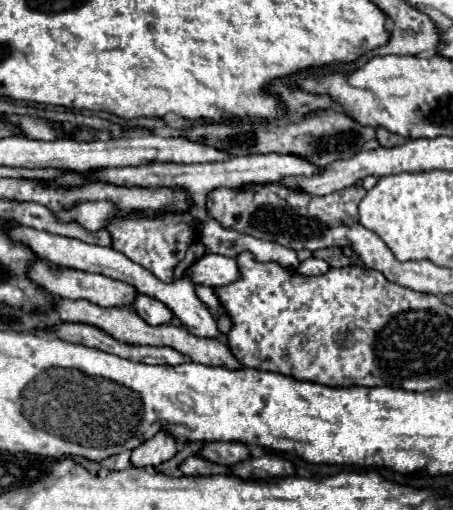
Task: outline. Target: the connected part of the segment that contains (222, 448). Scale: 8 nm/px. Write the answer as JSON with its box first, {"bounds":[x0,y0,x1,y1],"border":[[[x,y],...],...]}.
{"bounds":[200,441,250,467],"border":[[[222,441],[206,443],[202,447],[200,455],[212,463],[228,465],[228,467],[232,467],[244,459],[250,459],[250,451],[244,443],[222,443]]]}

